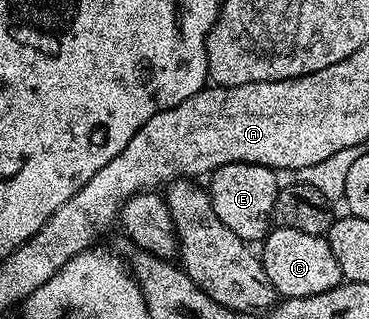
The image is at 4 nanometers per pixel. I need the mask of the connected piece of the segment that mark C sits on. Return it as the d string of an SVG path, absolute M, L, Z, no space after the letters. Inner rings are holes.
M275 226L261 244L260 258L268 281L272 281L275 292L287 299L312 297L344 282L342 270L332 253L330 242L320 235L300 233L300 229Z

